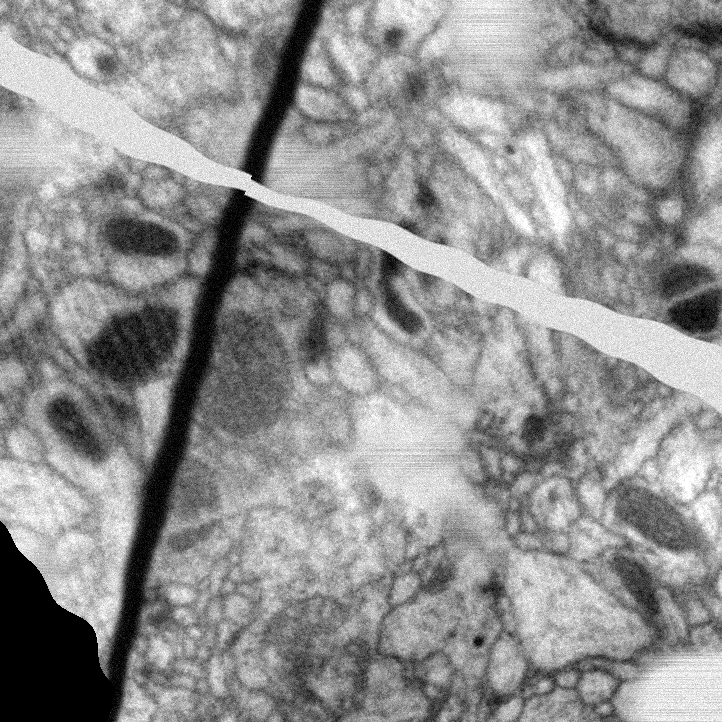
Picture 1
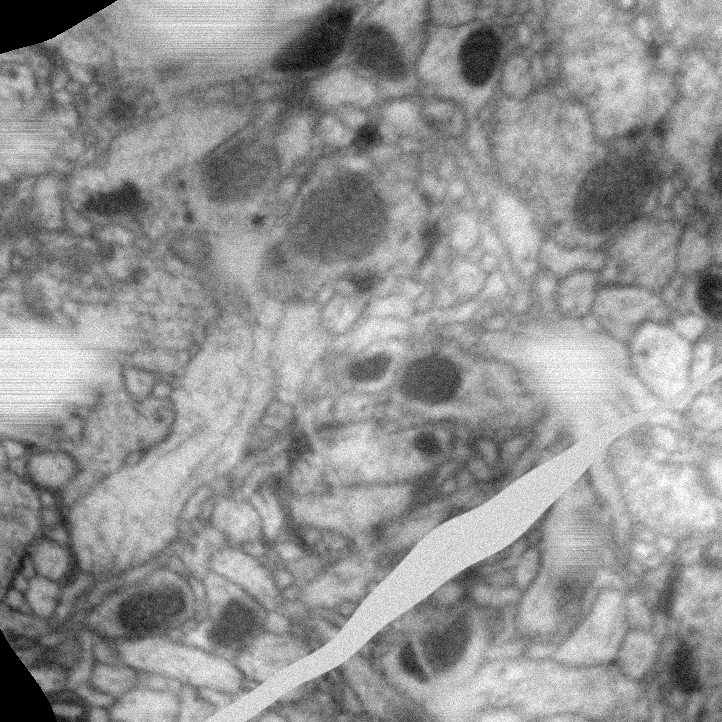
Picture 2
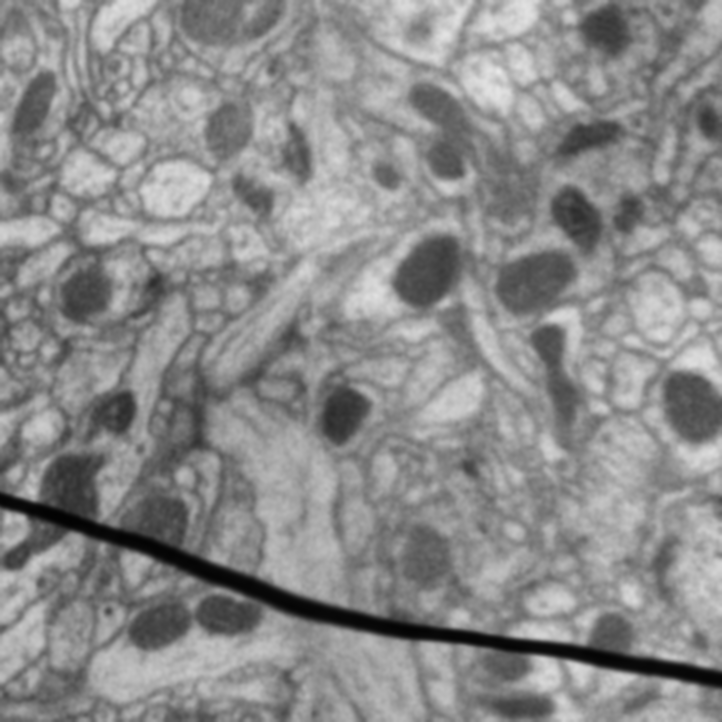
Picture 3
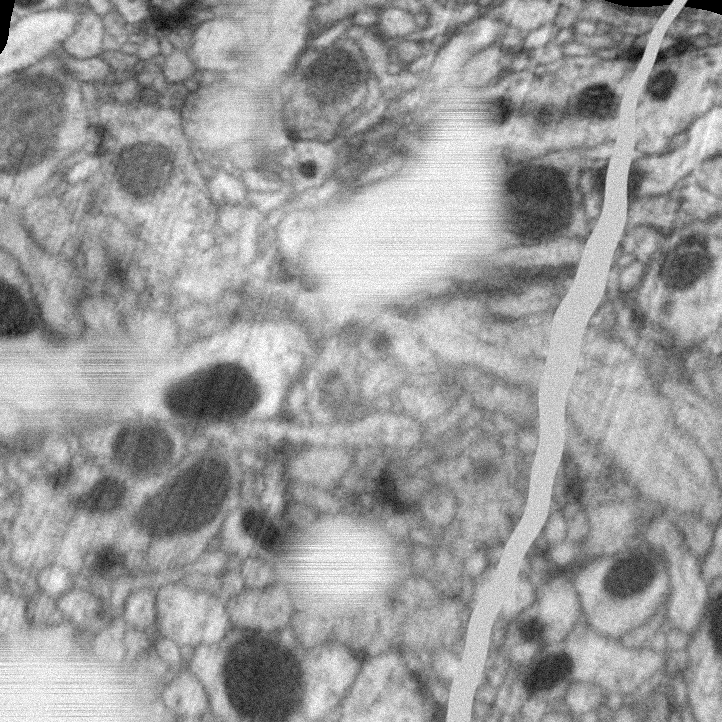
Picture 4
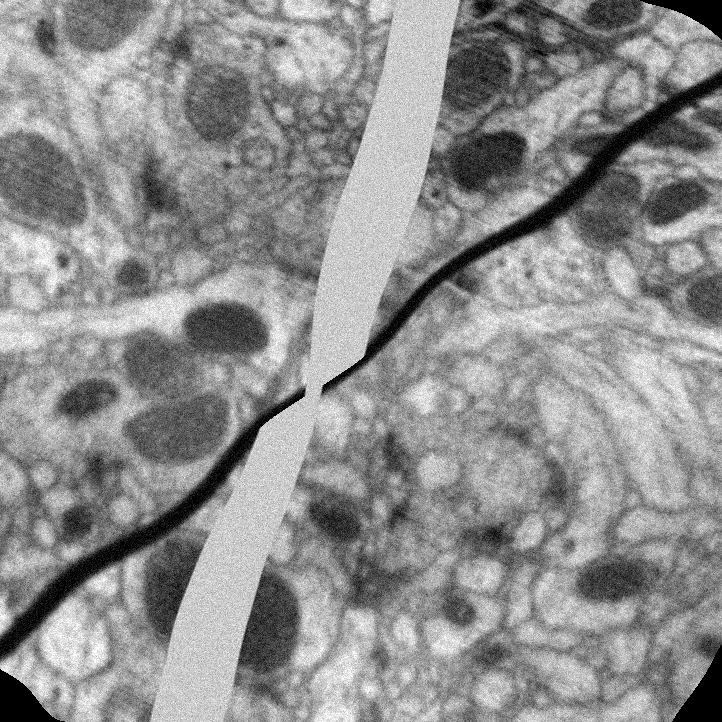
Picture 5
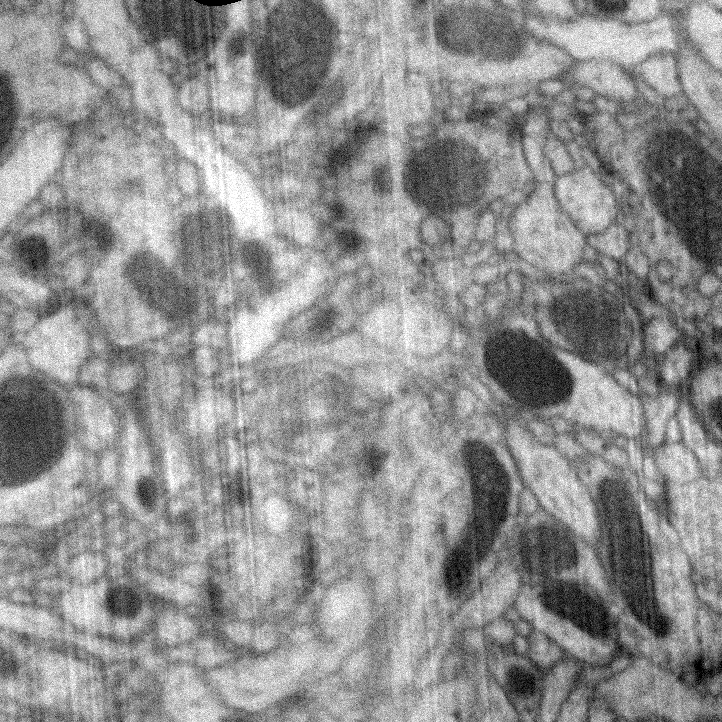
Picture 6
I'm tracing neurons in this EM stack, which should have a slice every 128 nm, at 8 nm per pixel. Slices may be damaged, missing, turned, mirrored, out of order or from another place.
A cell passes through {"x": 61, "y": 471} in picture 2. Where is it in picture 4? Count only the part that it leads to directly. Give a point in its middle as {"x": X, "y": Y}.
{"x": 483, "y": 67}

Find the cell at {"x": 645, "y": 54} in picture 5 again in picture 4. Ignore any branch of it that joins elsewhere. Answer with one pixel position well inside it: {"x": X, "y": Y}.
{"x": 523, "y": 13}

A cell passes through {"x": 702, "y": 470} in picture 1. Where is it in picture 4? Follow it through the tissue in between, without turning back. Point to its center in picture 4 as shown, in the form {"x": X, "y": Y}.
{"x": 213, "y": 116}

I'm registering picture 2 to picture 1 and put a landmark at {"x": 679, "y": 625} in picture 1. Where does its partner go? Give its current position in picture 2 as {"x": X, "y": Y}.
{"x": 112, "y": 648}

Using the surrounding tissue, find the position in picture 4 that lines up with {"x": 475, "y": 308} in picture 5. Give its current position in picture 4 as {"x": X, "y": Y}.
{"x": 409, "y": 329}

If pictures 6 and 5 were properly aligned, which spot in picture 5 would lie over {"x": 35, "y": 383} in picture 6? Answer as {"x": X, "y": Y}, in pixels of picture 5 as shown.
{"x": 164, "y": 549}

